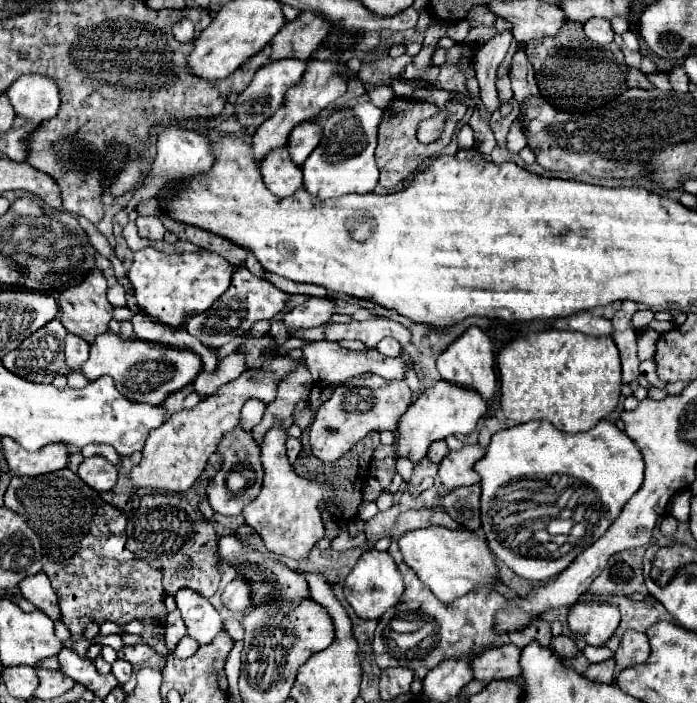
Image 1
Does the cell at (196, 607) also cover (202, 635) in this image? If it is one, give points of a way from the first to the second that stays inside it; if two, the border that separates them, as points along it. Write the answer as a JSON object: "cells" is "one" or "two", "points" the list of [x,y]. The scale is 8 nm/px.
{"cells":"one","points":[[188,621]]}

